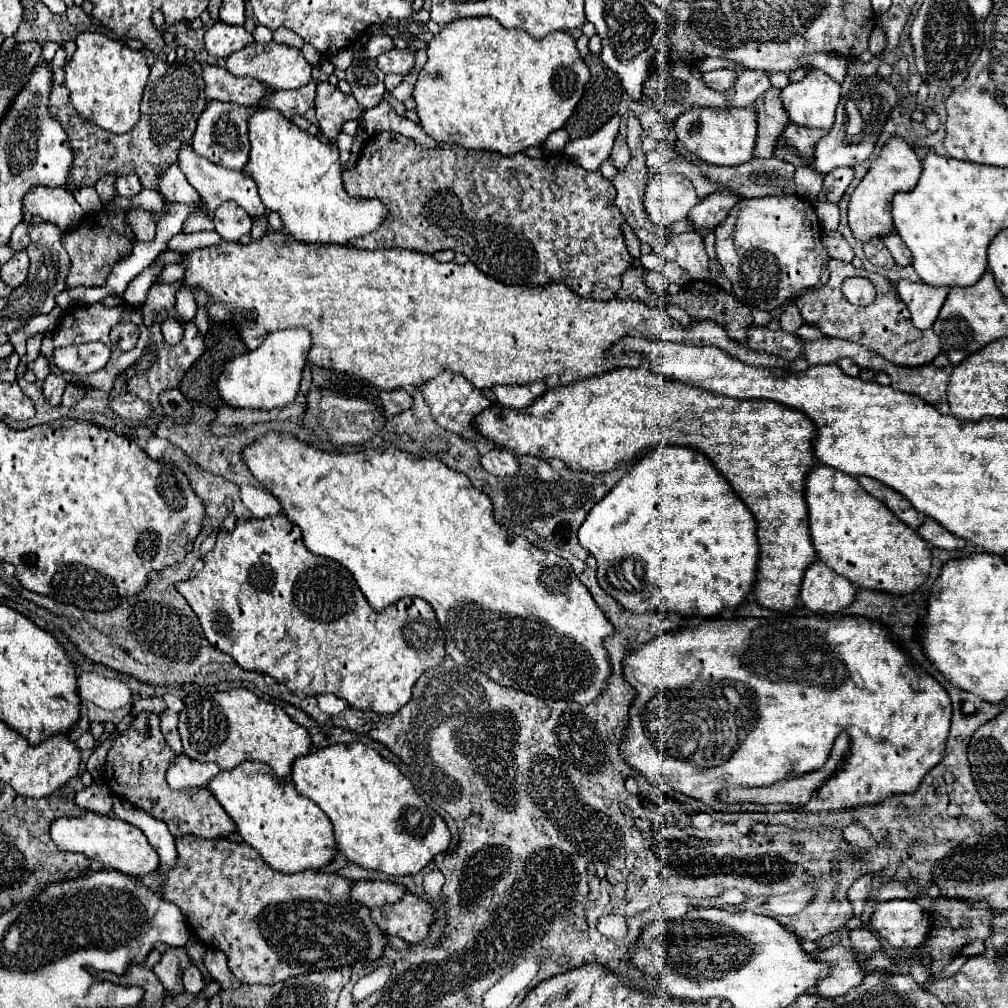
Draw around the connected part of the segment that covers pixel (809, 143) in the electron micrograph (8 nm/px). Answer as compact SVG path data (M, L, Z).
M789 122L783 134L777 138L773 156L785 162L791 162L795 166L809 166L809 158L813 158L813 146L825 134L827 130L803 128L803 126Z

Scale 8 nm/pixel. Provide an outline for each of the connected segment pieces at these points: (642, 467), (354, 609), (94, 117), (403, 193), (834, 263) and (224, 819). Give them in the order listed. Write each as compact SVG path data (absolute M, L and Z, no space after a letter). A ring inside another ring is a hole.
M661 446L645 454L589 512L579 528L579 544L597 558L597 580L603 590L635 614L671 610L711 618L725 608L737 608L753 592L757 576L759 546L753 514L707 456L683 446Z
M271 516L271 518L263 518L263 520L247 520L247 522L237 522L233 532L225 532L221 530L217 534L217 544L215 548L203 556L203 570L197 572L195 578L187 580L187 582L179 582L177 590L185 596L185 600L189 602L189 606L195 610L195 614L201 620L203 632L207 636L207 640L221 652L229 654L235 658L235 662L243 668L243 670L255 670L255 672L263 672L269 674L271 678L275 678L277 682L285 684L291 692L303 692L307 696L319 696L319 694L335 694L343 700L349 702L349 706L359 708L359 710L373 710L377 714L395 714L399 712L409 700L411 700L411 690L417 682L417 678L429 670L429 668L437 668L441 664L441 660L445 658L445 634L437 622L435 610L421 598L411 598L409 600L401 600L395 602L393 606L375 612L367 598L363 596L361 588L357 586L355 578L349 574L349 570L345 566L341 566L339 562L331 560L331 558L323 558L317 556L313 552L309 552L303 544L301 538L301 530L287 518L287 516Z
M83 32L77 36L75 40L77 50L73 54L73 58L65 64L65 86L69 88L69 98L73 108L85 118L95 122L99 128L115 132L115 134L125 134L129 132L141 118L141 98L143 98L143 88L149 76L149 66L147 66L147 58L143 52L139 50L129 50L125 44L107 38L105 34L99 32Z
M377 132L373 136L369 136L363 142L363 150L357 158L357 164L353 168L345 168L343 170L343 182L345 182L345 190L351 196L357 198L379 198L387 204L391 216L389 222L385 222L383 226L377 228L377 232L369 234L367 238L361 238L357 242L351 242L349 246L353 248L367 248L367 250L375 250L375 248L407 248L407 250L417 250L417 252L425 252L425 254L433 254L437 250L453 250L453 252L463 252L469 256L469 260L487 276L503 282L503 284L515 284L515 286L547 286L547 284L555 284L561 282L565 286L569 286L575 294L583 296L583 298L591 298L591 300L609 300L615 296L615 292L621 288L621 276L623 272L633 266L633 256L627 250L625 244L625 234L623 234L623 224L625 218L621 214L621 210L615 206L615 188L613 184L601 176L601 172L589 172L585 168L581 168L577 162L569 160L563 154L555 154L549 158L529 158L523 152L513 154L513 156L503 156L499 152L489 152L489 150L469 150L463 148L459 144L451 144L451 142L437 142L437 148L427 148L419 142L415 142L413 138L407 138L403 134L397 132Z
M831 258L829 260L829 282L821 288L809 288L805 294L801 294L795 304L805 320L805 324L819 328L825 336L837 336L845 340L853 340L857 344L865 344L871 350L875 350L885 360L899 364L899 366L923 366L925 362L931 362L939 352L941 344L939 338L933 334L933 330L917 330L909 320L907 306L897 298L897 292L893 290L893 284L875 272L867 272L863 268L855 270L851 264ZM849 276L863 276L869 278L877 290L877 298L871 306L853 306L847 302L847 298L841 292L841 282Z
M141 712L133 720L133 728L125 730L123 734L115 736L111 748L107 752L105 762L105 778L109 788L117 794L127 798L141 810L147 810L155 818L161 818L175 838L193 834L201 838L219 838L235 830L233 820L215 800L215 796L207 788L189 788L189 790L171 790L165 772L169 762L173 760L175 752L167 746L161 728L159 716L153 712Z

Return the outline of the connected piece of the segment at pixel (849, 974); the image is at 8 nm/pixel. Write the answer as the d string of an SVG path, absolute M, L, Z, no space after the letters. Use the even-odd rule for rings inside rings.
M841 944L829 946L825 950L817 950L813 952L813 958L829 966L829 974L815 984L817 996L821 998L833 998L837 994L845 994L845 990L861 984L865 976L853 952Z

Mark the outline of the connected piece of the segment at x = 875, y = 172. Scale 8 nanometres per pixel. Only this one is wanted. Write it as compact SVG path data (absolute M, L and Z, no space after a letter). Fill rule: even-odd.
M891 136L879 158L871 164L869 172L865 178L859 182L859 186L853 190L849 206L847 206L847 216L849 216L849 226L853 230L853 236L859 238L861 242L867 242L869 238L883 236L893 230L893 220L891 220L891 198L897 192L909 192L915 188L919 182L921 174L921 160L917 158L915 150L901 138L901 136Z

